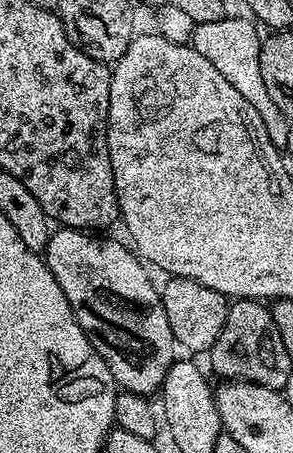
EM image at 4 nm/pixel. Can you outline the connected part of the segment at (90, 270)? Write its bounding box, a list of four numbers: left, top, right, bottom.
[46,226,176,396]

